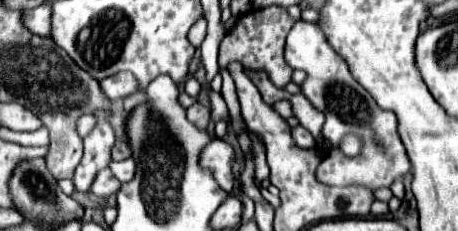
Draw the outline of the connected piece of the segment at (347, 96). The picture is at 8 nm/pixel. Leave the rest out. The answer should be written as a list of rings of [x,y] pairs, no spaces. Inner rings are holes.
[[[296,21],[292,31],[286,39],[286,63],[292,69],[302,69],[308,73],[306,81],[302,83],[302,93],[310,103],[318,103],[324,109],[324,139],[334,145],[334,151],[326,155],[320,163],[316,175],[318,181],[326,185],[370,185],[370,189],[390,187],[390,183],[398,177],[404,177],[410,169],[406,149],[398,135],[398,121],[392,111],[384,111],[376,105],[372,95],[354,81],[348,63],[332,49],[322,29],[316,23]],[[354,133],[362,139],[362,149],[356,157],[346,157],[338,151],[338,145],[344,135]]]

